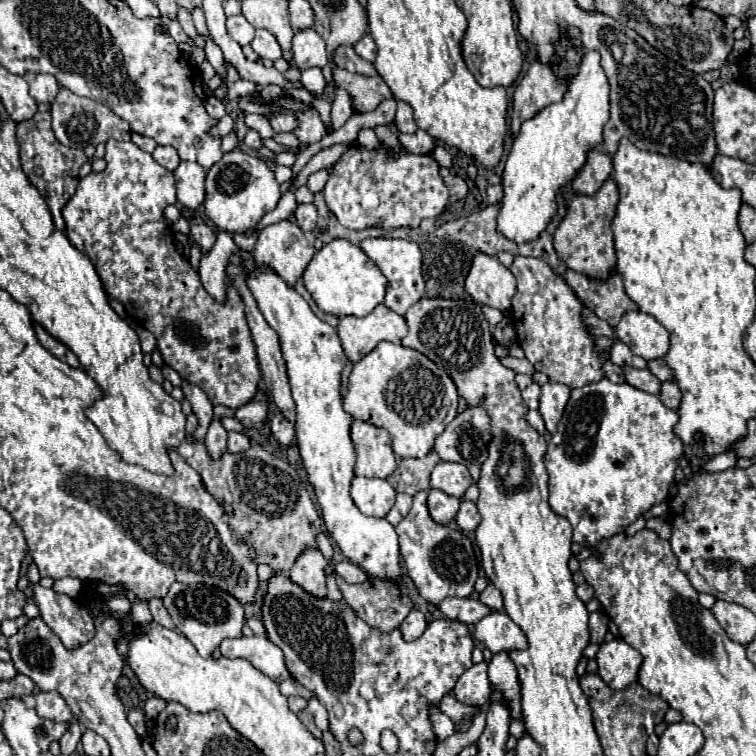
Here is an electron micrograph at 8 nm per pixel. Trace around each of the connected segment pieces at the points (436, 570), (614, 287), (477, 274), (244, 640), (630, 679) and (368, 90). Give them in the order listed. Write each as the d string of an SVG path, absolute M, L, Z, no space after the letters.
M427 491L413 497L409 515L395 527L399 535L401 555L407 575L417 585L417 591L429 603L439 603L445 597L469 597L477 579L477 559L471 541L459 531L435 523L427 511Z
M565 271L565 281L569 287L577 293L577 297L583 301L585 307L589 307L599 319L607 321L611 327L617 327L619 319L627 311L637 311L639 307L627 297L623 289L621 277L615 273L607 281L591 281L589 277L575 273L575 271Z
M477 253L465 279L465 293L481 305L509 311L511 297L515 295L515 277L497 261L497 257Z
M239 637L239 639L223 639L221 643L221 655L225 657L243 657L247 659L255 669L271 677L273 681L281 683L289 679L289 671L285 667L283 651L275 647L267 637Z
M623 639L605 641L599 645L599 651L595 655L595 661L599 665L597 675L611 689L623 689L637 681L641 659L641 653L627 645Z
M337 69L333 73L333 79L339 87L343 87L355 101L355 109L359 113L373 111L383 99L391 99L391 91L385 85L385 81L375 75L375 77L365 77L359 73L349 73L345 69Z

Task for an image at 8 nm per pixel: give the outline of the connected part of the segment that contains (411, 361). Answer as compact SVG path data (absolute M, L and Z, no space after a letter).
M381 341L371 353L353 365L343 409L375 427L387 429L397 457L425 457L435 437L445 429L447 415L457 415L459 393L453 379L423 353Z

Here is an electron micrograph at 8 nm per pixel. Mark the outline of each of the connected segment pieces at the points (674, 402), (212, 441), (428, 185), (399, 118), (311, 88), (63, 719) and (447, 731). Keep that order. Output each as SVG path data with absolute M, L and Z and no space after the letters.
M671 381L663 383L659 399L663 401L663 405L665 405L665 407L669 407L669 409L673 409L673 411L677 411L677 409L679 409L679 403L681 403L681 391L679 391L677 383L671 383Z
M217 417L209 425L209 431L205 435L205 445L207 445L213 459L217 459L227 449L225 447L227 445L227 431L225 431L225 427L221 425L221 421Z
M353 143L333 165L323 193L327 207L347 229L415 229L423 219L439 217L449 203L447 185L443 183L439 165L431 155L393 151L383 143L379 149L367 149L359 143Z
M397 101L397 112L394 122L401 133L415 133L417 131L417 125L413 121L413 109L407 103L403 103L403 101Z
M311 67L311 69L305 69L305 71L303 71L303 75L301 75L301 85L303 85L313 97L323 95L323 91L325 91L325 87L327 87L327 83L325 83L325 79L323 79L323 73L321 73L321 69L317 69L317 67Z
M49 691L49 693L37 693L35 695L37 699L37 715L39 717L45 717L45 719L53 719L53 721L59 721L59 723L67 723L73 713L69 709L69 705L65 703L65 699L57 693L57 691Z
M435 707L429 709L429 717L431 717L431 723L433 723L433 729L435 729L435 735L439 741L445 741L447 737L455 735L455 727L453 727L453 721L449 717L445 717L441 711L437 711Z

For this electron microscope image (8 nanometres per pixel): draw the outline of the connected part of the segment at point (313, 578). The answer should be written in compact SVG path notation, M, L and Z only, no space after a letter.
M307 549L291 567L289 579L303 587L309 595L315 595L317 599L327 597L327 585L325 585L325 567L327 561L317 549Z

